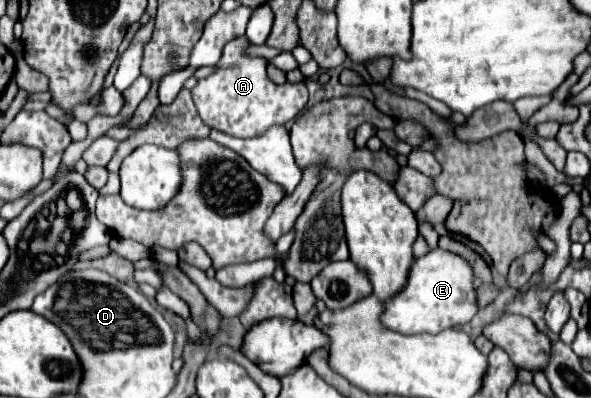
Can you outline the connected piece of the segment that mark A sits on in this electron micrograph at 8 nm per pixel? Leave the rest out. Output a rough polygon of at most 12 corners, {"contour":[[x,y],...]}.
{"contour":[[228,42],[192,88],[202,120],[254,138],[296,118],[304,82],[274,84],[264,58]]}

